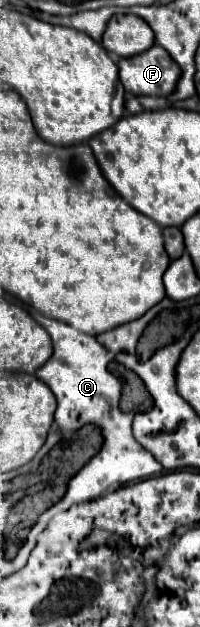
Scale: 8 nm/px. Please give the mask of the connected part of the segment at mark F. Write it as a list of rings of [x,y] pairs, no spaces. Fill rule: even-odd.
[[[160,47],[118,61],[118,73],[124,89],[132,95],[162,95],[168,97],[180,77],[180,67]]]

